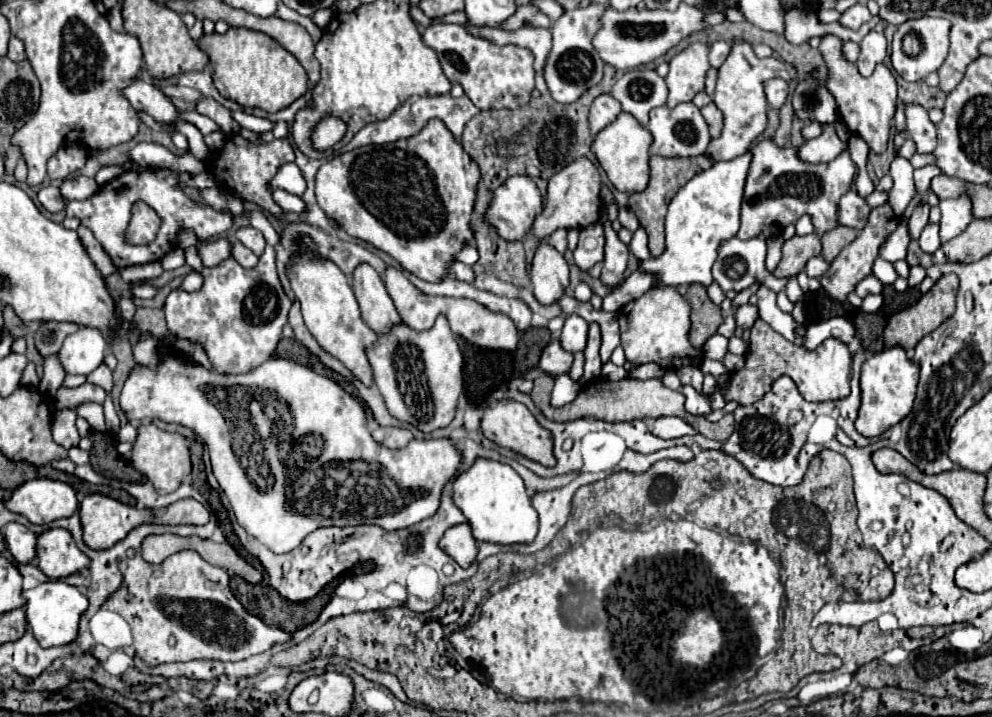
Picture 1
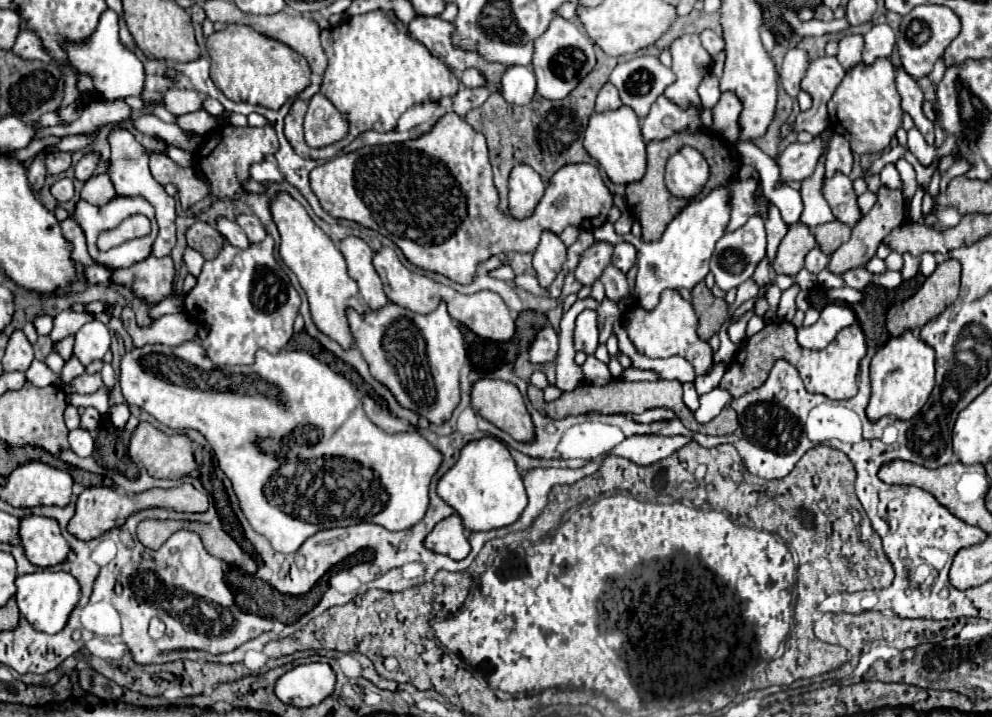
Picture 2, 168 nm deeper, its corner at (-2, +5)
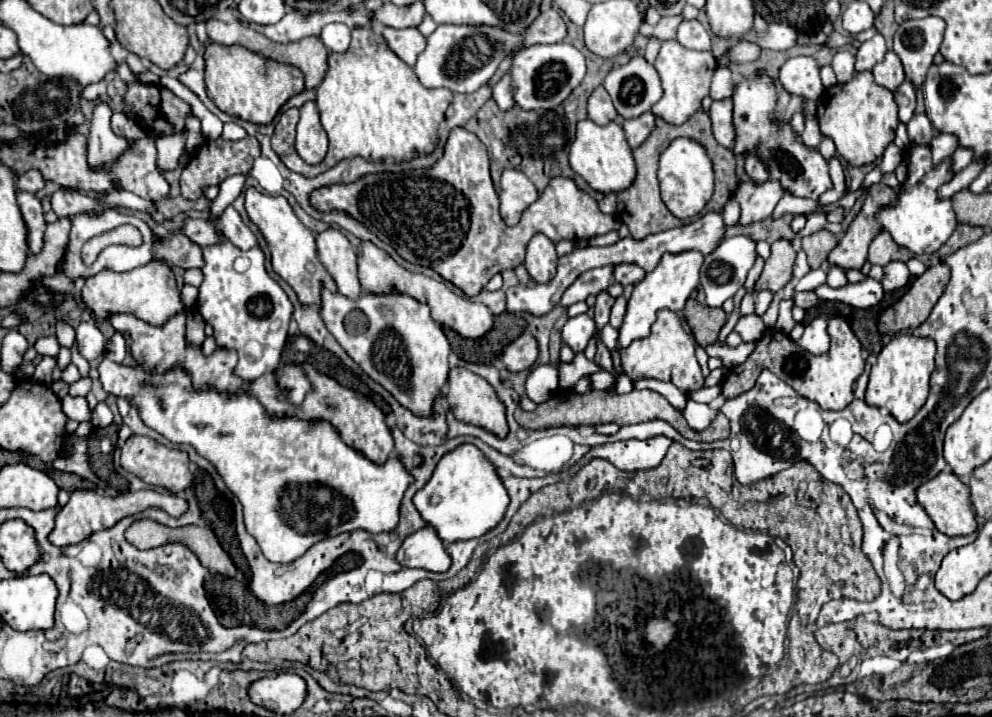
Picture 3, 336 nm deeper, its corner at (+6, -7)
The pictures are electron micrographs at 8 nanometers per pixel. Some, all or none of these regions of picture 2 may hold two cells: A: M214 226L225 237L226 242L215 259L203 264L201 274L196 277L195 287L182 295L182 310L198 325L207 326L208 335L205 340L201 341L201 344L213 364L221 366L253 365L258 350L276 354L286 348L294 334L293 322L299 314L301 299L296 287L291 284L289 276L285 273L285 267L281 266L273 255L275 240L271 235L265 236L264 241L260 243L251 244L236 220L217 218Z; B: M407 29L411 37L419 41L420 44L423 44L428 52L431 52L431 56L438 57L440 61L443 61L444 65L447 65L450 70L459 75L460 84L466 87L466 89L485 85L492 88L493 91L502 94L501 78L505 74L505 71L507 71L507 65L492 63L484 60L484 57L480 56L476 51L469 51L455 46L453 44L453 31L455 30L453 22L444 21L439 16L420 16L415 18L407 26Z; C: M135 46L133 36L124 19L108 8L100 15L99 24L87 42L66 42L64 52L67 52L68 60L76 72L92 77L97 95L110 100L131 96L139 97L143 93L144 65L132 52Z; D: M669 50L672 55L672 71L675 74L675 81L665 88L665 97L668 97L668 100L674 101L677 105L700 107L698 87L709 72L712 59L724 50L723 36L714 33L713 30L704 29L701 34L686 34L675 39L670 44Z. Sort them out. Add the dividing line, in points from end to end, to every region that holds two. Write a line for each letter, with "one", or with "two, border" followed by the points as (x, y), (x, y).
A: two, border (226, 242), (244, 249), (252, 244)
B: two, border (457, 73), (465, 68), (474, 67), (481, 73), (485, 84)
C: two, border (121, 17), (117, 21), (119, 39), (131, 50)
D: two, border (699, 34), (702, 46), (712, 58)

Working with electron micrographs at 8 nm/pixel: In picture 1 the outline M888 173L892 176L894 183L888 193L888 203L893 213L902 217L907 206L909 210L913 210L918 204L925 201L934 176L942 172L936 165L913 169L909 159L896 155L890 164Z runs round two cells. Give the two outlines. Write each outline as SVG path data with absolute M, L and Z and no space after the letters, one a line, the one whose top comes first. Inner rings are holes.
M896 155L890 164L889 175L892 176L893 186L888 193L888 203L893 213L902 217L909 203L915 196L914 169L909 159Z
M927 165L923 168L914 169L915 196L909 203L909 210L913 210L918 204L925 201L925 196L930 189L934 176L941 173L936 165Z

